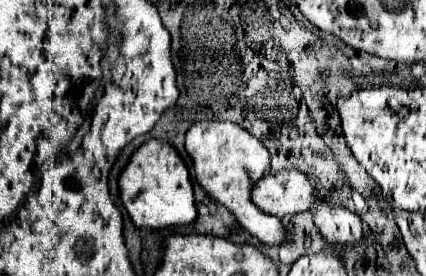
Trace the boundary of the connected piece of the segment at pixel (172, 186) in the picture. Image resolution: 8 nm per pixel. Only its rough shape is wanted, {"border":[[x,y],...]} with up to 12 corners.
{"border":[[147,140],[119,174],[137,228],[197,218],[189,170]]}

